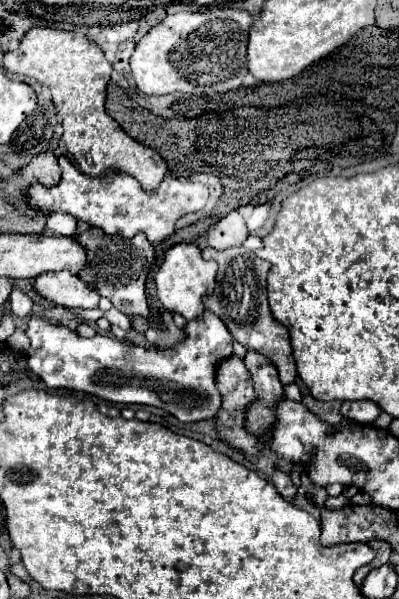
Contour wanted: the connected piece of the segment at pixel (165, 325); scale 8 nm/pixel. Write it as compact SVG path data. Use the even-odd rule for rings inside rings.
M160 312L158 316L158 322L152 324L148 330L146 330L146 340L150 340L154 346L158 348L170 348L170 344L176 344L178 340L184 338L184 332L178 330L172 322L172 314L170 312Z

